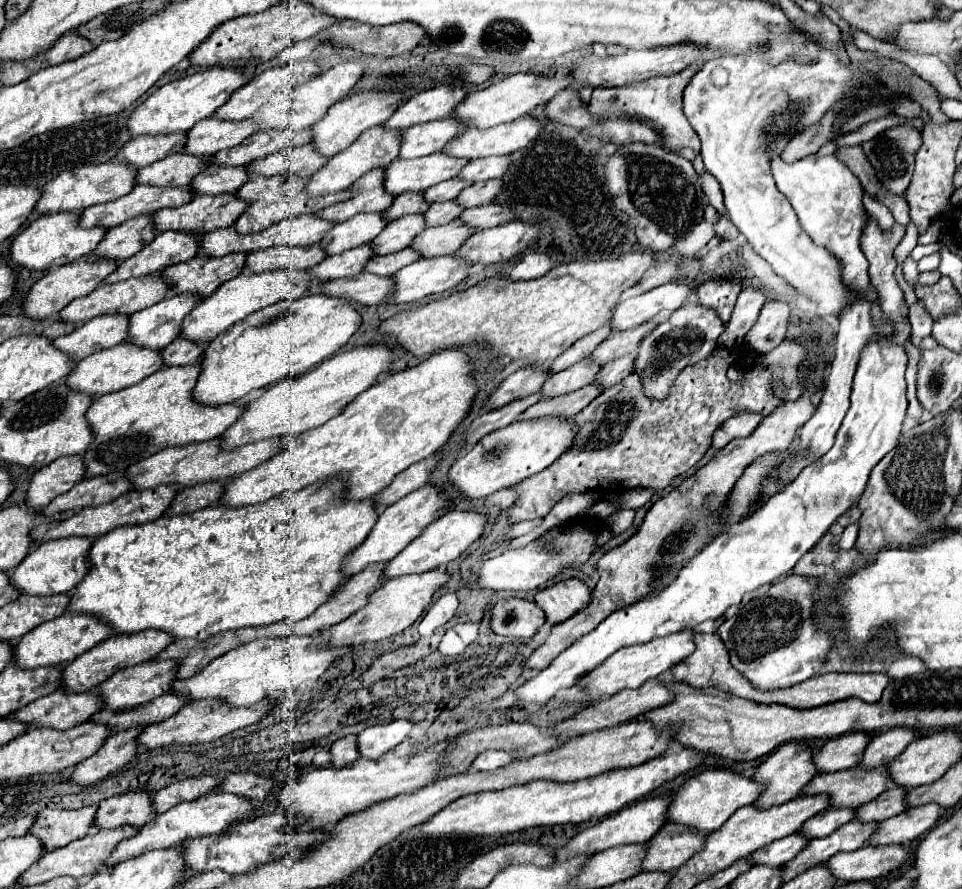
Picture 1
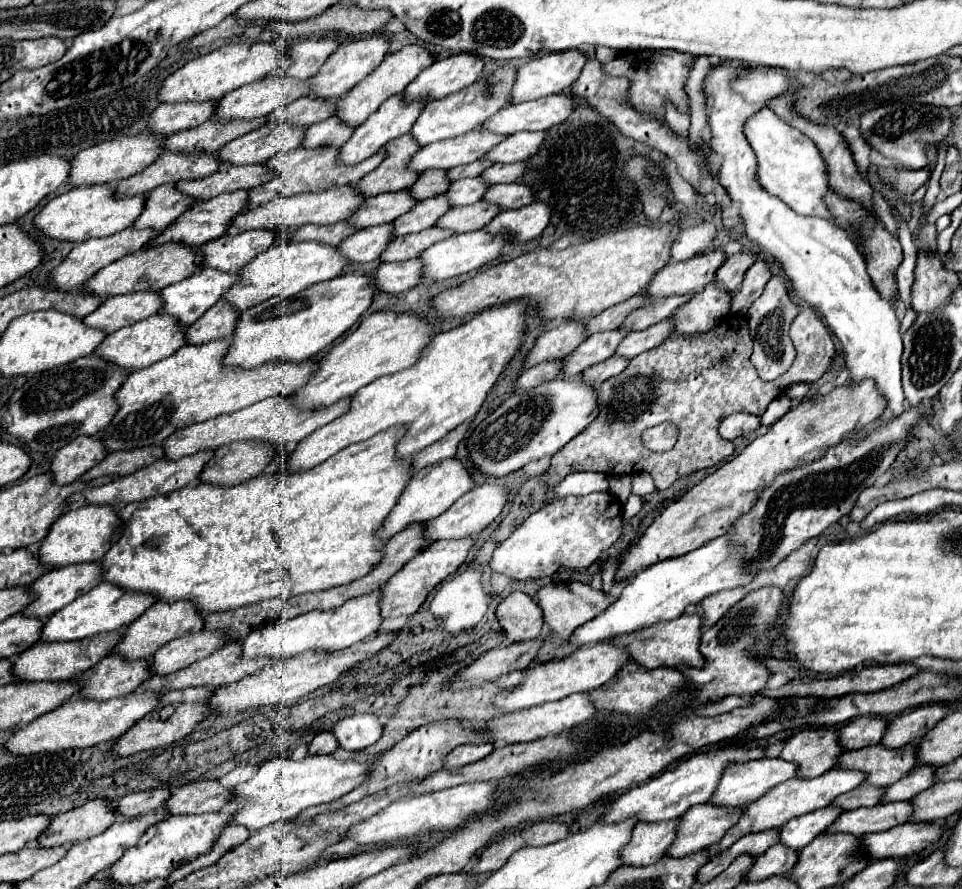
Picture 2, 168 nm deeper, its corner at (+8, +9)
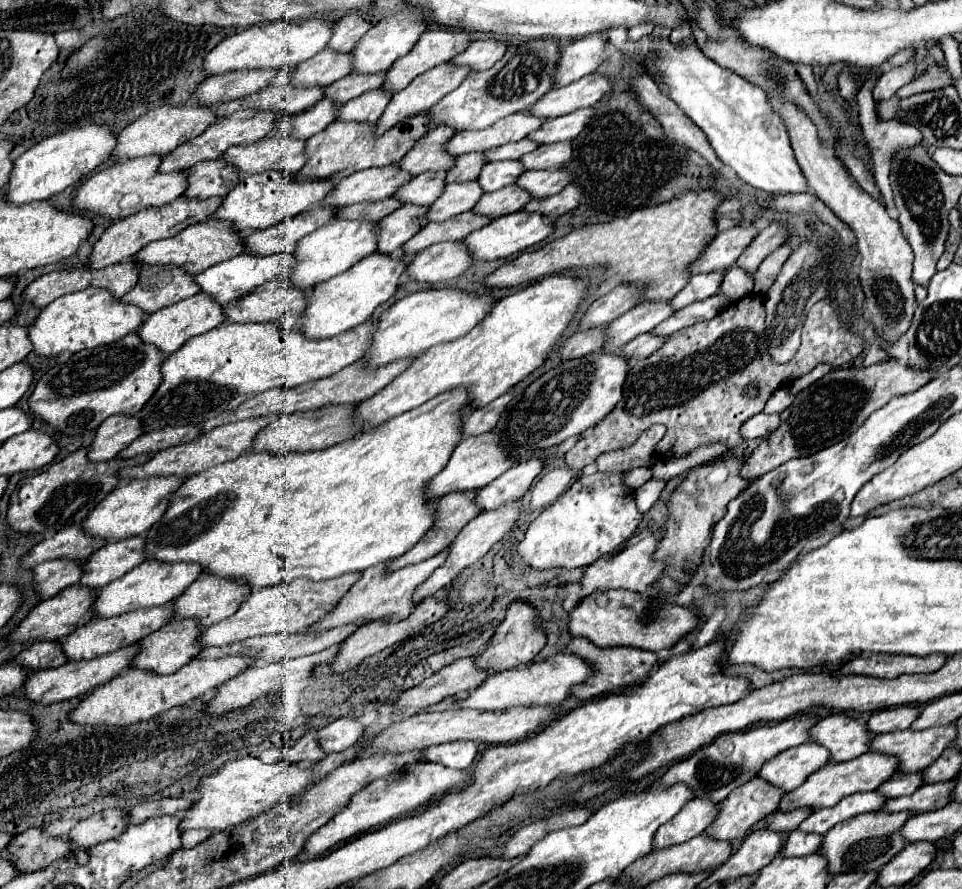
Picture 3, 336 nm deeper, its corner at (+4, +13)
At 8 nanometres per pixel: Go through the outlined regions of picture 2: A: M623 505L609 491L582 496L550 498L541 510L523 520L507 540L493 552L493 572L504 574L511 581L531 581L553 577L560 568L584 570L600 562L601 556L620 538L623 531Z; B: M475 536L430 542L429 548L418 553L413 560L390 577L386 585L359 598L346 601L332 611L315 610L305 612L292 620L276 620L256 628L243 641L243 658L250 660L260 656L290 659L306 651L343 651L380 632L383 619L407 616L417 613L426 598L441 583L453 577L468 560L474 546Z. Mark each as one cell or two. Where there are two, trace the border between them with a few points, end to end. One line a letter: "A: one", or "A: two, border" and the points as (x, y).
A: one
B: two, border (381, 589), (379, 613), (382, 619)

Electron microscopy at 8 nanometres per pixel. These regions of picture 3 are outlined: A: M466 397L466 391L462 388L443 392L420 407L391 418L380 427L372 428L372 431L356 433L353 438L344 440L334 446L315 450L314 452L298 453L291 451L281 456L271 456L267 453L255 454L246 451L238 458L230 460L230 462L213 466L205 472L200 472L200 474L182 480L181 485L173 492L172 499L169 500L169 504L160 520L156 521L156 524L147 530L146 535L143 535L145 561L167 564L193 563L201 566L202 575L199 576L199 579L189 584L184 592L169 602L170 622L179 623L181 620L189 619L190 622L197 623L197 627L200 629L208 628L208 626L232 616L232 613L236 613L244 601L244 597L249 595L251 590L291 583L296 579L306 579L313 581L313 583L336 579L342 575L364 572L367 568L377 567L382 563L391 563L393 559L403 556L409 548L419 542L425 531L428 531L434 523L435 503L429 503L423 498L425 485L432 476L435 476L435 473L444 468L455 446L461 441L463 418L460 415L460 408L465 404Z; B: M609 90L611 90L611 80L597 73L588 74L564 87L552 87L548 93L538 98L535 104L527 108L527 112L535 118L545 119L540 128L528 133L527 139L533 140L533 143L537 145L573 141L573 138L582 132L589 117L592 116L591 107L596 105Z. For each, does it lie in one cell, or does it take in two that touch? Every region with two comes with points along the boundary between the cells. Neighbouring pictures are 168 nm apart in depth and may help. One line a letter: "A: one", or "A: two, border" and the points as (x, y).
A: two, border (202, 574), (213, 574), (218, 578), (227, 578), (230, 581), (240, 582), (251, 589)
B: two, border (590, 107), (582, 107), (557, 117), (545, 119)

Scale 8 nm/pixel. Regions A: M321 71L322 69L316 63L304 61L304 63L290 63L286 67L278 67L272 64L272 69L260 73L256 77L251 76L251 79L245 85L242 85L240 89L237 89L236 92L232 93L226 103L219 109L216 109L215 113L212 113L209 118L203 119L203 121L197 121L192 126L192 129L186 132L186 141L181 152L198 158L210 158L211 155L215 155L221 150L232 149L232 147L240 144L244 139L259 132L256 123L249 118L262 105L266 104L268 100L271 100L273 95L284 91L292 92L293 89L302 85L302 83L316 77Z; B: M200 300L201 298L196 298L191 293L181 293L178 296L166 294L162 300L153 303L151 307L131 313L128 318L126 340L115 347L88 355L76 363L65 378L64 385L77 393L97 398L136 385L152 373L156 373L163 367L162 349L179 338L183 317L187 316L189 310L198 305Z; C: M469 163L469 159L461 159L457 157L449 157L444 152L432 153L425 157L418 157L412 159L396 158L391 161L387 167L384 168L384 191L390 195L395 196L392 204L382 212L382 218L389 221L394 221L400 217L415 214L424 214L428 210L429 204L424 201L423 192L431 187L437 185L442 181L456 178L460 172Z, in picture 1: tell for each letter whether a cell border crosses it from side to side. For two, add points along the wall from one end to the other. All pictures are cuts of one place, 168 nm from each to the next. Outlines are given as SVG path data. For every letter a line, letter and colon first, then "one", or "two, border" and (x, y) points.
A: two, border (210, 117), (226, 120), (248, 118)
B: two, border (125, 340), (137, 346), (160, 352)
C: two, border (422, 192), (401, 192), (395, 196)

